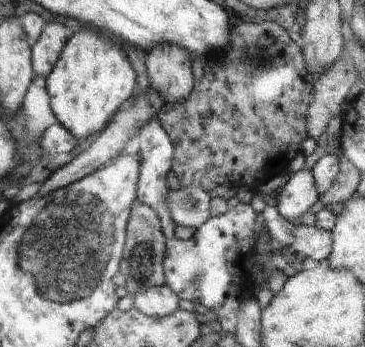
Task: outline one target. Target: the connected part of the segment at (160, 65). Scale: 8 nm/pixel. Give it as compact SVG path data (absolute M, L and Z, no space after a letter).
M160 43L147 50L146 69L150 86L166 103L175 103L191 93L194 81L192 59L186 49L172 43Z

